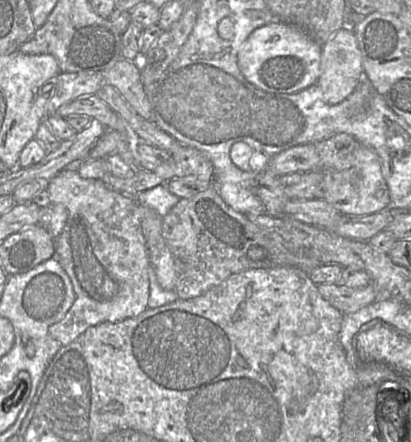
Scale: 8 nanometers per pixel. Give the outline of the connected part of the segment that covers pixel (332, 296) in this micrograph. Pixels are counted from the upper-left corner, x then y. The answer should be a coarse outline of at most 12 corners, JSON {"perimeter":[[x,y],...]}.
{"perimeter":[[373,285],[317,286],[322,297],[344,315],[375,302]]}

